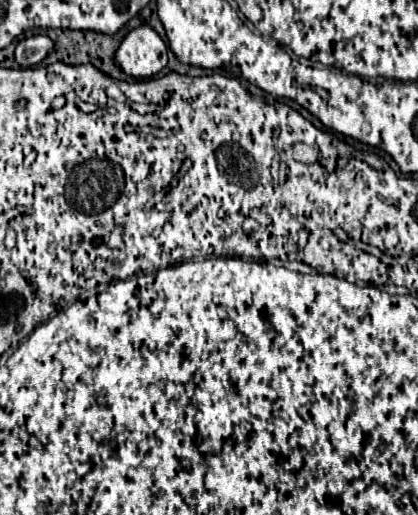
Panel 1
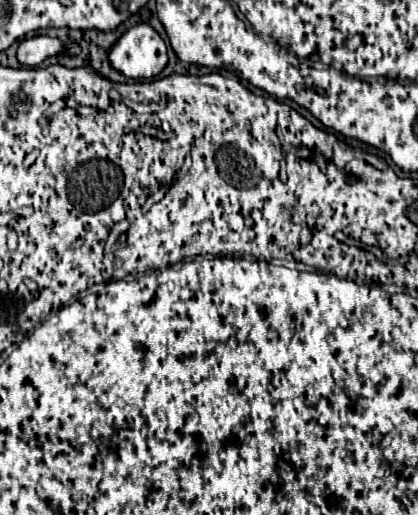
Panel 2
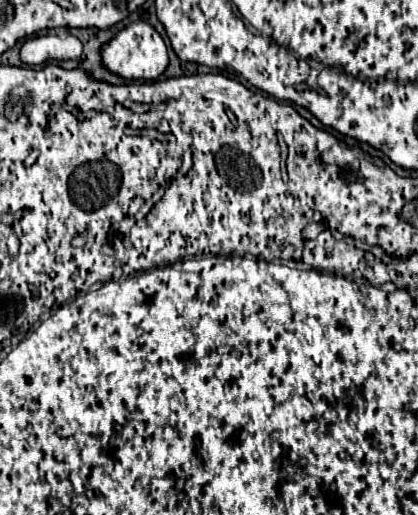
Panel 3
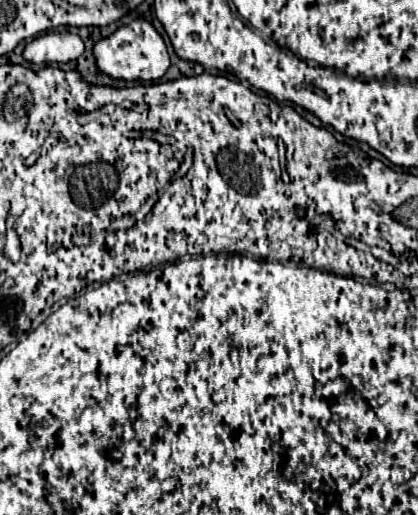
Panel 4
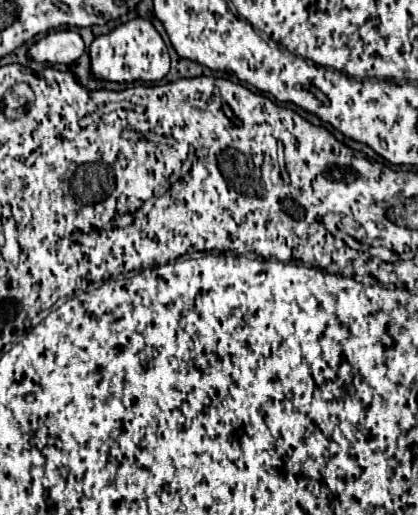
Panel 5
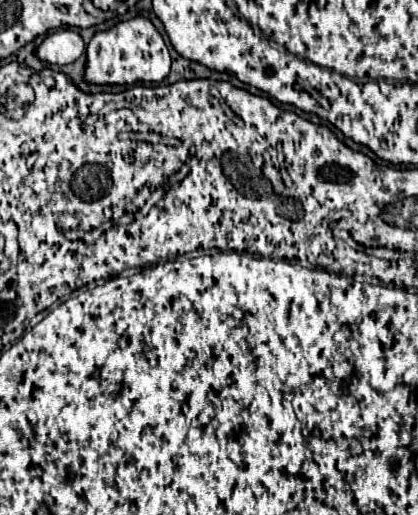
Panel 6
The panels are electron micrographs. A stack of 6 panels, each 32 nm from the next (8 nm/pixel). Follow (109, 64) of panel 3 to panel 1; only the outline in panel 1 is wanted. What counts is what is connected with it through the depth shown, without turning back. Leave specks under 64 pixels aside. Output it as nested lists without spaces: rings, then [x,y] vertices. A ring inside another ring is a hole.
[[[138,26],[124,36],[114,52],[114,62],[126,76],[152,78],[166,66],[166,52],[164,40],[150,26]]]

